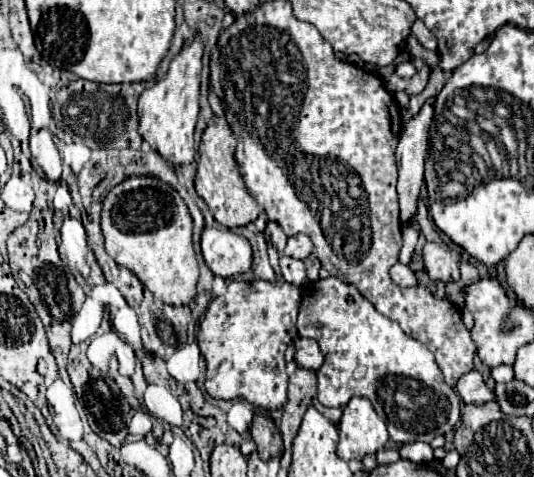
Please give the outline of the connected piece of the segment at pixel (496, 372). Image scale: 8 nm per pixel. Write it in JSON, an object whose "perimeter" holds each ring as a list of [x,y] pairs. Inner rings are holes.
{"perimeter":[[[497,366],[491,370],[491,378],[495,382],[511,382],[513,380],[513,368],[511,366]]]}

